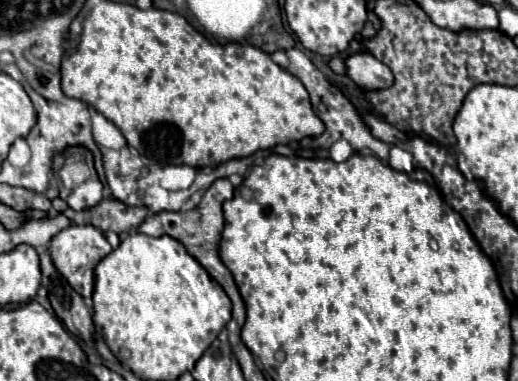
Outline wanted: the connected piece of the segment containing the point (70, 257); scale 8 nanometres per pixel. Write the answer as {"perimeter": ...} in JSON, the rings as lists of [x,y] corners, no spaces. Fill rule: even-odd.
{"perimeter":[[[70,225],[62,229],[58,235],[54,235],[50,241],[50,255],[52,255],[54,267],[70,283],[70,287],[74,287],[74,291],[78,291],[84,299],[92,297],[94,285],[96,285],[94,269],[110,251],[112,247],[106,241],[104,233],[92,225]]]}

